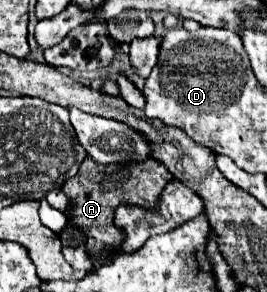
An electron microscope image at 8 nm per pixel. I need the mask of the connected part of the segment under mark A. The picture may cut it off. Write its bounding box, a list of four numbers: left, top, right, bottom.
[61,158,173,256]

